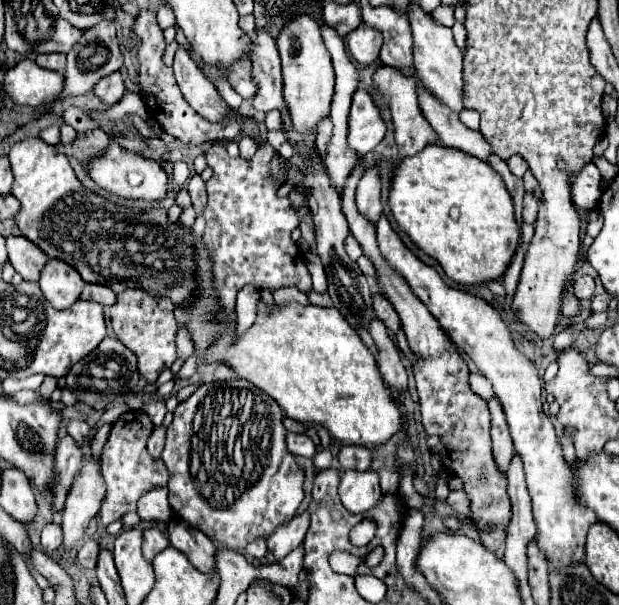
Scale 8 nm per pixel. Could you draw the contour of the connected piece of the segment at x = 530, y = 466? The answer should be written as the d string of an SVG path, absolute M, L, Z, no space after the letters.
M384 214L380 216L376 230L378 246L380 252L384 252L386 262L390 262L390 266L406 278L412 292L426 304L428 312L438 320L438 324L450 336L456 348L468 354L478 370L492 382L494 394L504 408L514 448L524 464L526 482L534 504L534 518L538 524L538 546L548 554L548 562L554 568L566 568L570 564L582 562L588 528L592 526L592 522L598 522L598 516L594 514L594 510L586 510L576 500L572 470L562 456L554 424L542 410L542 384L538 380L534 364L524 354L520 354L520 350L516 350L498 310L494 310L486 300L474 294L450 288L432 266L424 264L404 246Z

